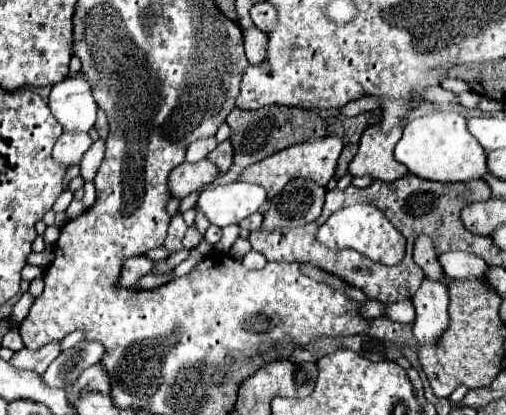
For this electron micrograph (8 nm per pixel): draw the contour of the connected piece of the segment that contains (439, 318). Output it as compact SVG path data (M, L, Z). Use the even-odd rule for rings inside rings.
M425 278L423 286L411 298L417 310L413 334L421 346L431 346L449 326L449 292L443 282Z

